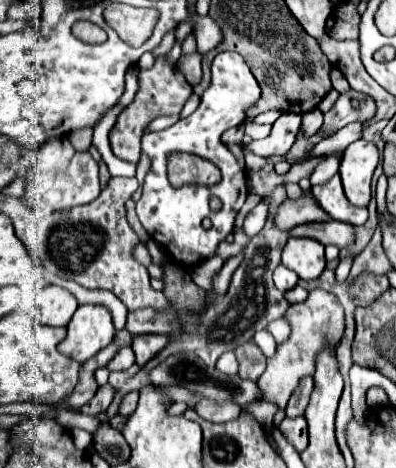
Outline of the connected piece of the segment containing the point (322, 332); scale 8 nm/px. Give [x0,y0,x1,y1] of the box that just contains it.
[258,288,344,408]

